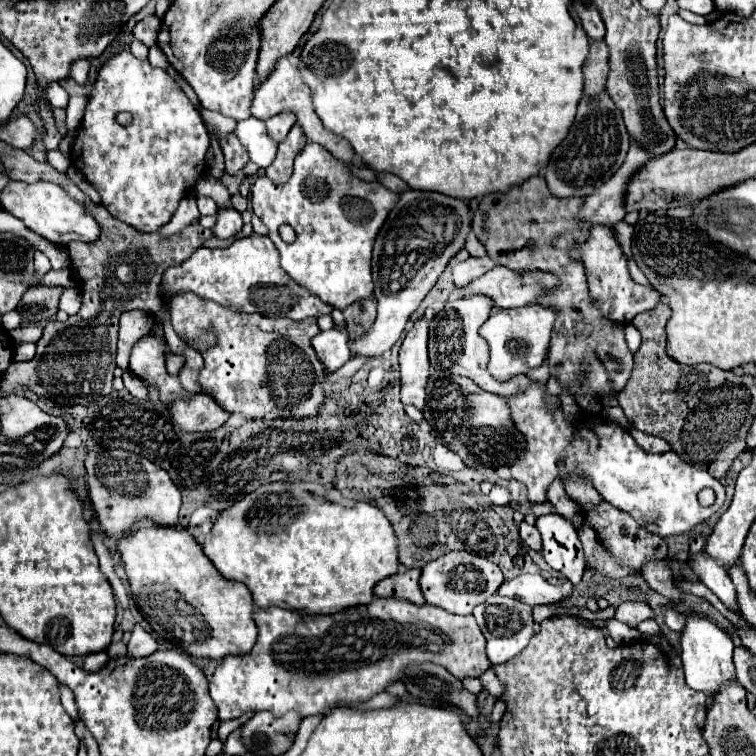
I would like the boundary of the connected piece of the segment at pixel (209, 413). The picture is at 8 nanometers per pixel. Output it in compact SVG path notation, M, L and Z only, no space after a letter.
M192 394L190 398L176 398L168 412L172 414L174 422L186 432L210 432L220 428L230 414L224 412L212 398L206 394Z

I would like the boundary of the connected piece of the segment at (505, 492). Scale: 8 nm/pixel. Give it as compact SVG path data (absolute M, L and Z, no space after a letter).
M494 486L490 492L490 500L498 506L504 506L510 502L510 490L506 486Z

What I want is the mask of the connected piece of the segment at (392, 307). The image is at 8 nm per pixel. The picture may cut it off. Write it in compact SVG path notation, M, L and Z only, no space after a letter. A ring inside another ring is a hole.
M408 190L400 194L400 202L394 206L384 226L380 228L372 252L372 276L378 300L378 316L370 332L350 344L354 354L370 358L380 356L394 346L408 318L420 306L422 298L436 284L448 262L464 248L468 232L470 208L464 200L420 190Z

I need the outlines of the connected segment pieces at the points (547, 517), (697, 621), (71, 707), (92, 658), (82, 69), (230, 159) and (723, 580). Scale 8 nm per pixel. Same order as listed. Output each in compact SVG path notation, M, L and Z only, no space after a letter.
M544 514L536 518L542 534L542 556L550 568L562 572L574 586L586 572L582 544L572 522L560 514Z
M686 606L682 610L682 614L686 618L686 626L680 632L680 646L682 646L680 658L682 658L682 666L684 666L684 674L686 674L686 684L694 690L714 694L714 690L718 690L718 686L722 682L726 682L730 678L736 678L734 662L732 662L734 642L700 608Z
M62 686L60 694L62 694L62 704L64 704L64 708L68 710L68 714L70 714L74 720L78 720L78 712L76 712L76 704L74 704L72 690L70 690L70 688L66 688L66 686Z
M106 652L88 654L86 660L84 660L84 670L88 670L88 672L96 672L96 670L100 670L106 662L108 662L108 654L106 654Z
M78 58L78 60L74 60L74 64L70 68L70 76L78 84L84 84L86 82L86 76L88 76L88 68L90 68L90 60L88 58Z
M230 134L222 142L222 152L224 152L224 158L226 158L226 172L228 174L236 174L248 162L248 152L244 150L244 146L238 142L238 138L234 134Z
M700 552L696 558L694 558L694 566L692 570L700 576L702 584L706 584L718 598L720 602L728 608L728 610L734 610L734 612L740 612L738 610L738 598L734 594L734 584L730 582L730 576L726 570L722 570L714 560L710 560L704 552Z

